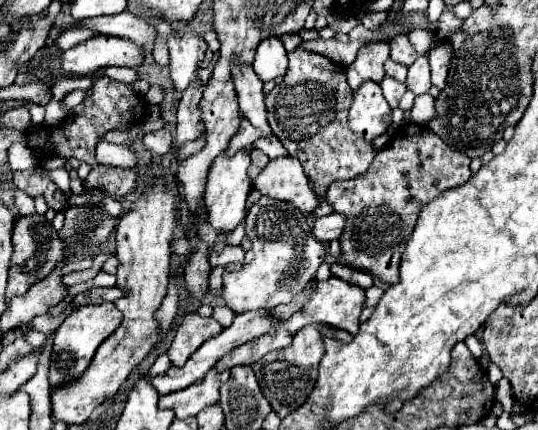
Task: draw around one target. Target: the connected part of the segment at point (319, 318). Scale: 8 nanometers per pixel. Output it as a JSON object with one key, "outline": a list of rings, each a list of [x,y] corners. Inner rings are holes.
{"outline":[[[330,277],[328,281],[318,281],[316,285],[316,291],[310,291],[310,301],[308,305],[300,311],[300,313],[294,313],[288,321],[282,321],[278,323],[274,329],[288,329],[292,335],[296,335],[296,331],[300,331],[302,327],[310,325],[310,323],[324,323],[324,325],[330,325],[330,327],[336,327],[336,329],[344,329],[352,335],[358,333],[358,327],[360,327],[360,313],[364,309],[364,303],[366,303],[366,293],[360,289],[360,287],[354,287],[342,279],[336,279],[336,277]]]}

